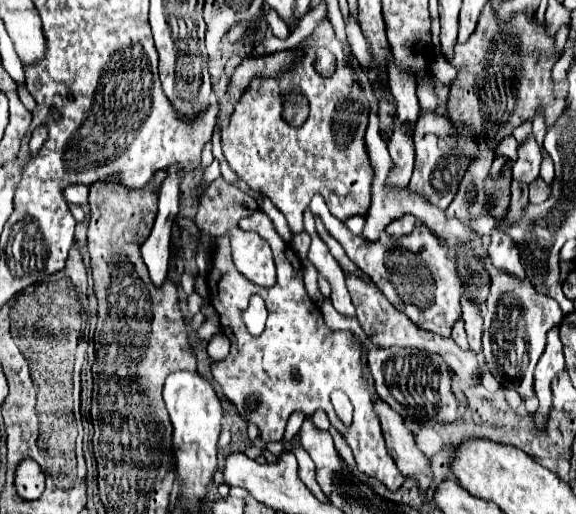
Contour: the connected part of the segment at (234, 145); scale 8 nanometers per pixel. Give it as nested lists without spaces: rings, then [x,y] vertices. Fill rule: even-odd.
[[[327,17],[321,19],[315,31],[305,41],[301,41],[293,51],[297,51],[301,57],[299,63],[289,71],[291,77],[287,77],[287,71],[283,71],[279,73],[279,77],[253,77],[249,81],[249,87],[243,91],[241,99],[233,109],[229,127],[221,129],[221,145],[225,159],[229,161],[229,167],[237,173],[237,177],[243,179],[253,191],[259,191],[265,197],[269,197],[271,203],[285,215],[291,233],[297,235],[303,231],[303,213],[309,207],[309,201],[315,193],[321,193],[325,197],[329,211],[341,221],[353,215],[365,215],[371,205],[373,167],[365,145],[365,131],[367,131],[371,107],[367,101],[363,101],[363,89],[355,73],[351,51],[345,49],[343,43],[335,37],[329,19]],[[317,61],[337,61],[333,75],[329,77],[319,75],[319,71],[315,69]],[[297,85],[309,97],[309,105],[311,105],[311,113],[305,125],[299,129],[289,127],[281,119],[281,111],[283,111],[281,91]]]

